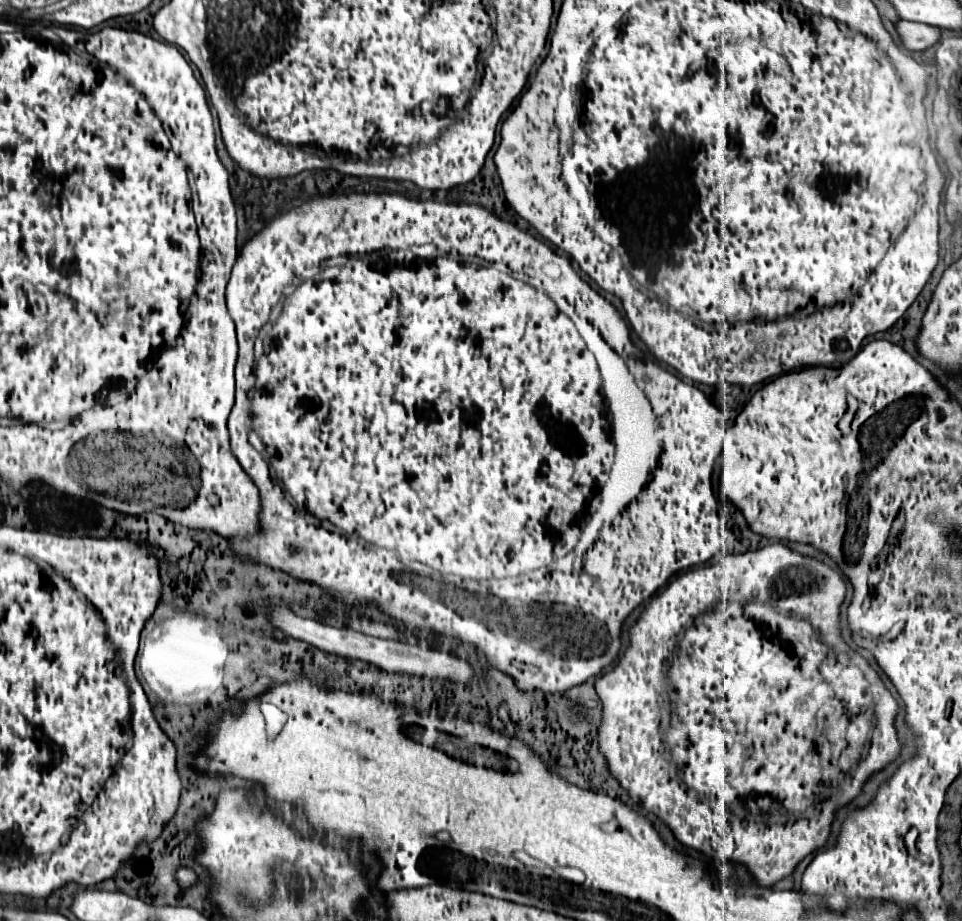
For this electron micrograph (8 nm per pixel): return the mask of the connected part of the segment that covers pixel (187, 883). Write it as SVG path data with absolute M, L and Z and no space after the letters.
M179 867L177 873L175 873L175 879L177 879L177 883L179 883L181 889L189 889L189 887L193 887L197 883L197 875L189 867Z

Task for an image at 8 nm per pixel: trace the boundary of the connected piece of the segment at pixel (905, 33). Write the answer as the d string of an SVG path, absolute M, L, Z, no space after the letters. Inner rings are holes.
M899 21L895 23L895 31L901 37L901 43L909 51L923 51L937 43L941 29L931 27L925 23L913 23L913 21Z

